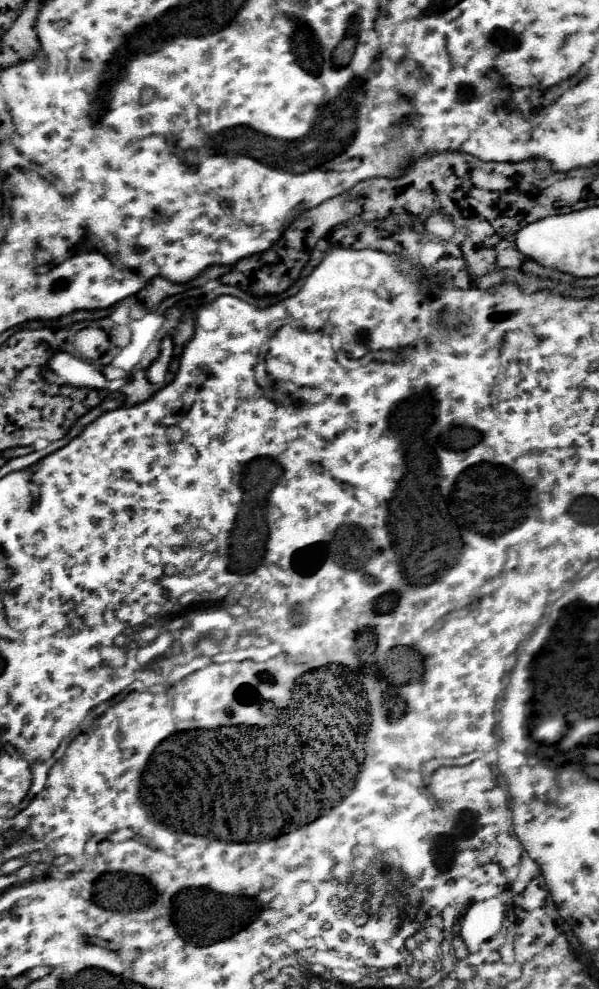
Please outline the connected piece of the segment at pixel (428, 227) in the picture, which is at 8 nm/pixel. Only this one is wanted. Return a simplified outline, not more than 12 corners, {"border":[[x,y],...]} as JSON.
{"border":[[443,215],[429,217],[425,231],[445,241],[453,235],[453,225]]}

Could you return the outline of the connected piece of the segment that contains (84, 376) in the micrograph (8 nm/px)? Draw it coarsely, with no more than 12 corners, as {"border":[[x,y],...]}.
{"border":[[65,351],[55,353],[49,369],[59,383],[103,389],[99,367]]}

